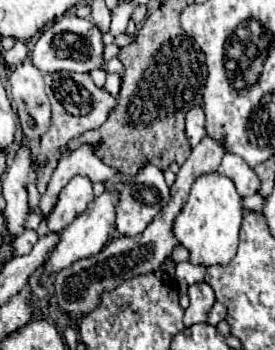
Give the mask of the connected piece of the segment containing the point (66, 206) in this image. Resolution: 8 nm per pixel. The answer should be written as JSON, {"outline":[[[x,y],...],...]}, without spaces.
{"outline":[[[74,176],[68,186],[60,192],[58,206],[54,208],[54,214],[50,214],[50,230],[60,232],[64,230],[82,210],[86,210],[88,202],[92,202],[92,182],[88,176]]]}

